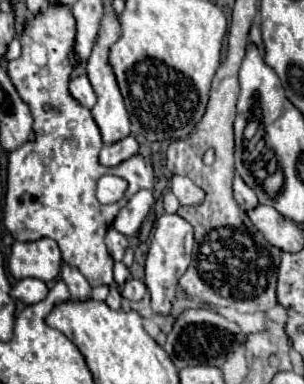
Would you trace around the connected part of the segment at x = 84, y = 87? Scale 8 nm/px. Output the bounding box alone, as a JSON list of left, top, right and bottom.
[68,74,96,108]

